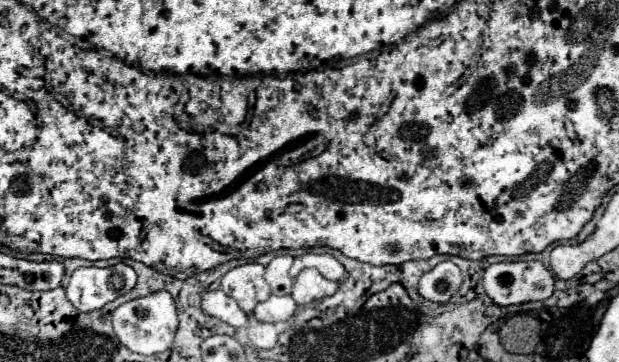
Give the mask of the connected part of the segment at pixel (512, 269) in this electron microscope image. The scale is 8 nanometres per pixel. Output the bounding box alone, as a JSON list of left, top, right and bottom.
[483,261,554,305]

